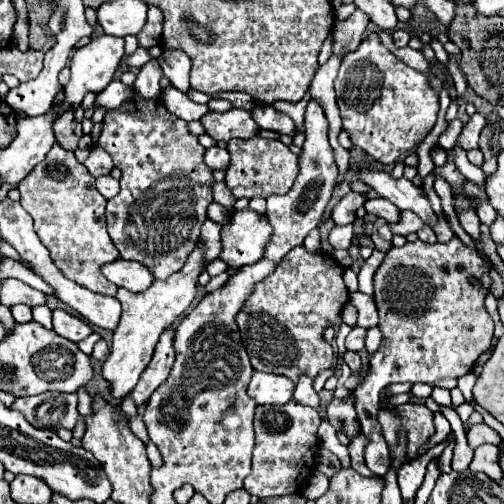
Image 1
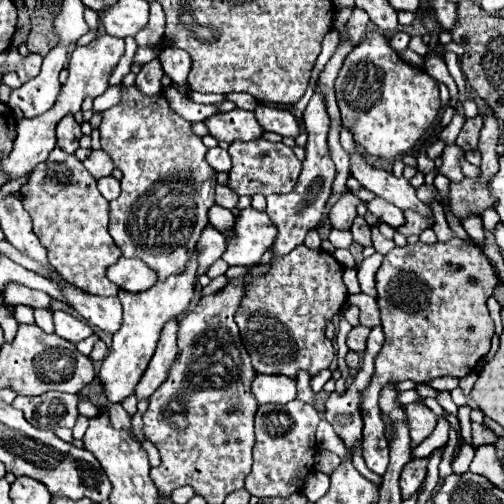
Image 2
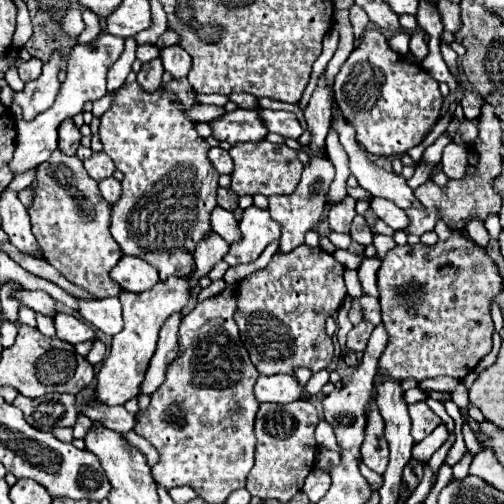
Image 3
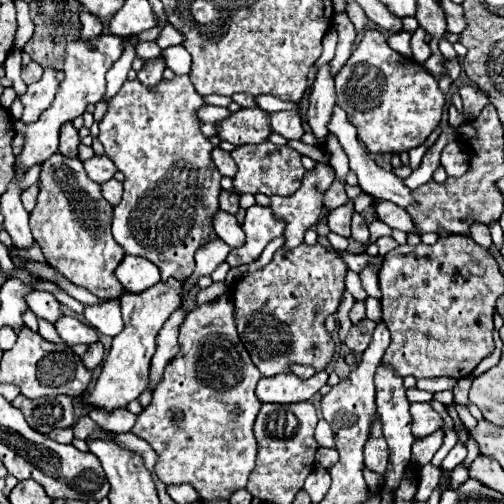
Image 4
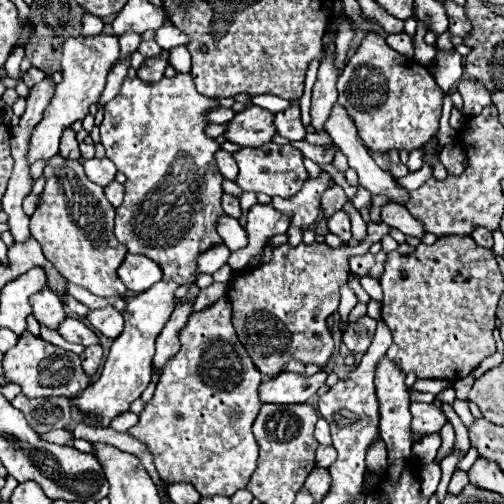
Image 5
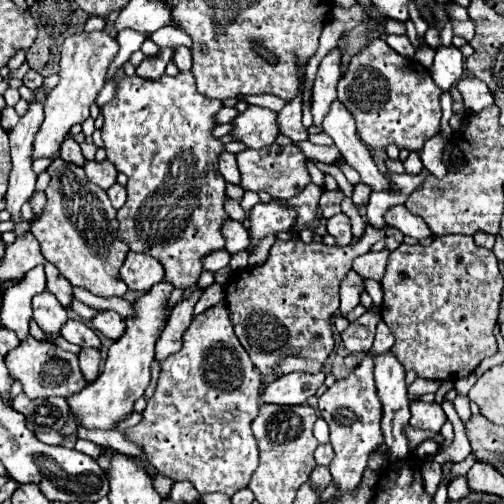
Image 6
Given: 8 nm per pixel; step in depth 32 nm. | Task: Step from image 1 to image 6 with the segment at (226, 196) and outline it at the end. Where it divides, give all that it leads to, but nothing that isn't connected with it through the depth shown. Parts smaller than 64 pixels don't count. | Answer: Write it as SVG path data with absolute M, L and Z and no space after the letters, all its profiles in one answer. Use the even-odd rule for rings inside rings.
M232 198L226 200L226 212L228 212L228 216L230 216L232 220L236 220L236 222L244 222L244 220L246 220L246 212L244 212L242 206L240 206L236 200L232 200Z

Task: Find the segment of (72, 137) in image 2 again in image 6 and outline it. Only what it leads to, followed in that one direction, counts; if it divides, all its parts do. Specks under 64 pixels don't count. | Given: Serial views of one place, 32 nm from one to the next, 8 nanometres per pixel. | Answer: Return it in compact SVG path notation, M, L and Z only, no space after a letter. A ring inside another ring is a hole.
M68 134L66 138L64 138L64 144L62 144L62 148L60 148L60 158L62 160L66 160L66 162L70 162L70 164L76 164L76 166L84 166L84 156L82 156L82 152L80 152L80 146L72 140L72 136Z

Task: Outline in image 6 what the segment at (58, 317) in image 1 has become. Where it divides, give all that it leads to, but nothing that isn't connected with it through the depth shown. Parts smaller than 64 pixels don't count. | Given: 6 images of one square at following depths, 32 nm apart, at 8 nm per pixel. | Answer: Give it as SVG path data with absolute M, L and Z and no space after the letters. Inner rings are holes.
M68 320L64 324L64 328L62 328L62 336L70 344L76 344L80 348L100 348L102 346L96 332L88 324L84 324L80 320Z

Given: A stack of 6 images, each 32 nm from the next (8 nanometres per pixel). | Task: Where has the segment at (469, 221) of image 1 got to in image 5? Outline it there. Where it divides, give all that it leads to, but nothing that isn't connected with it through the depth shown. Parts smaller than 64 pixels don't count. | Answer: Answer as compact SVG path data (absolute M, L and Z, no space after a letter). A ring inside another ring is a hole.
M476 228L476 232L472 232L472 238L478 246L484 246L484 248L492 248L492 244L494 244L492 232L488 232L486 228Z

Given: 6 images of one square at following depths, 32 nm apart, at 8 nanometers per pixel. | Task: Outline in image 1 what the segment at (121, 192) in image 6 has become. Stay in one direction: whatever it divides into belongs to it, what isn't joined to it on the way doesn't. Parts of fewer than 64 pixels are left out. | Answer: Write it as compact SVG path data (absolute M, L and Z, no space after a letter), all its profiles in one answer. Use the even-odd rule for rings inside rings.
M100 176L100 180L96 180L96 188L104 198L114 198L120 192L120 184L118 180L114 180L112 176Z

